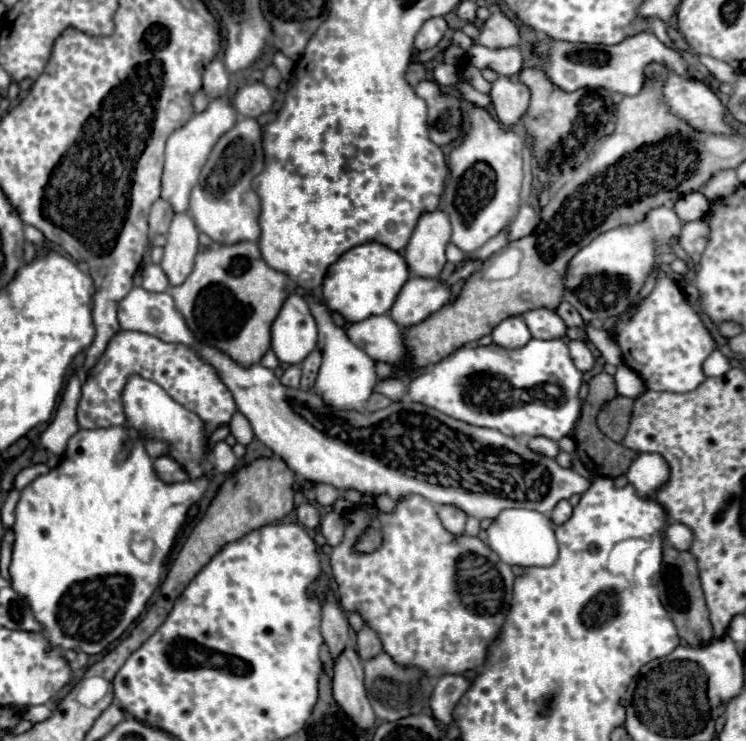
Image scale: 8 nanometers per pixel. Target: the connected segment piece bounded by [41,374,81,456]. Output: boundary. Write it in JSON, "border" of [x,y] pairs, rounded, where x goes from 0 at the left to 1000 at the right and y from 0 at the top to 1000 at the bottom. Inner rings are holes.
{"border":[[[98,505],[87,521],[87,529],[82,534],[82,543],[76,548],[76,556],[63,575],[63,580],[55,586],[55,602],[76,615],[82,615],[90,605],[90,594],[106,580],[103,575],[103,545],[109,537],[109,513],[103,505]]]}

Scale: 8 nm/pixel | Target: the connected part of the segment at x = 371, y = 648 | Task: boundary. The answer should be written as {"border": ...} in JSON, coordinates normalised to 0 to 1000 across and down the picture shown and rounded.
{"border":[[[492,842],[479,856],[479,880],[481,880],[484,891],[497,891],[511,880],[511,866],[508,866],[505,856]]]}

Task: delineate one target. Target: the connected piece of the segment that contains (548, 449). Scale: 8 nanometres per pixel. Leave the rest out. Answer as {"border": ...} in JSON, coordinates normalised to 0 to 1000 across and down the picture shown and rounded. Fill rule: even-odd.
{"border":[[[728,588],[709,591],[709,605],[712,605],[714,610],[720,610],[720,613],[728,613],[728,615],[733,615],[733,618],[744,618],[744,615],[747,615],[747,610],[749,610],[749,602],[747,602],[747,596],[741,596],[741,594],[733,594],[733,591],[728,591]]]}

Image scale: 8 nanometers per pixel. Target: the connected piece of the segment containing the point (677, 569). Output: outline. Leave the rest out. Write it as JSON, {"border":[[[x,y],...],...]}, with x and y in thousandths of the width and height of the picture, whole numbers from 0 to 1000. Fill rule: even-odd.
{"border":[[[889,737],[889,761],[886,761],[886,783],[883,783],[883,799],[889,818],[899,829],[899,837],[905,839],[910,858],[926,869],[926,872],[942,872],[958,864],[953,839],[950,839],[950,823],[945,815],[945,804],[937,785],[937,769],[934,756],[926,745],[910,745],[902,737]]]}

